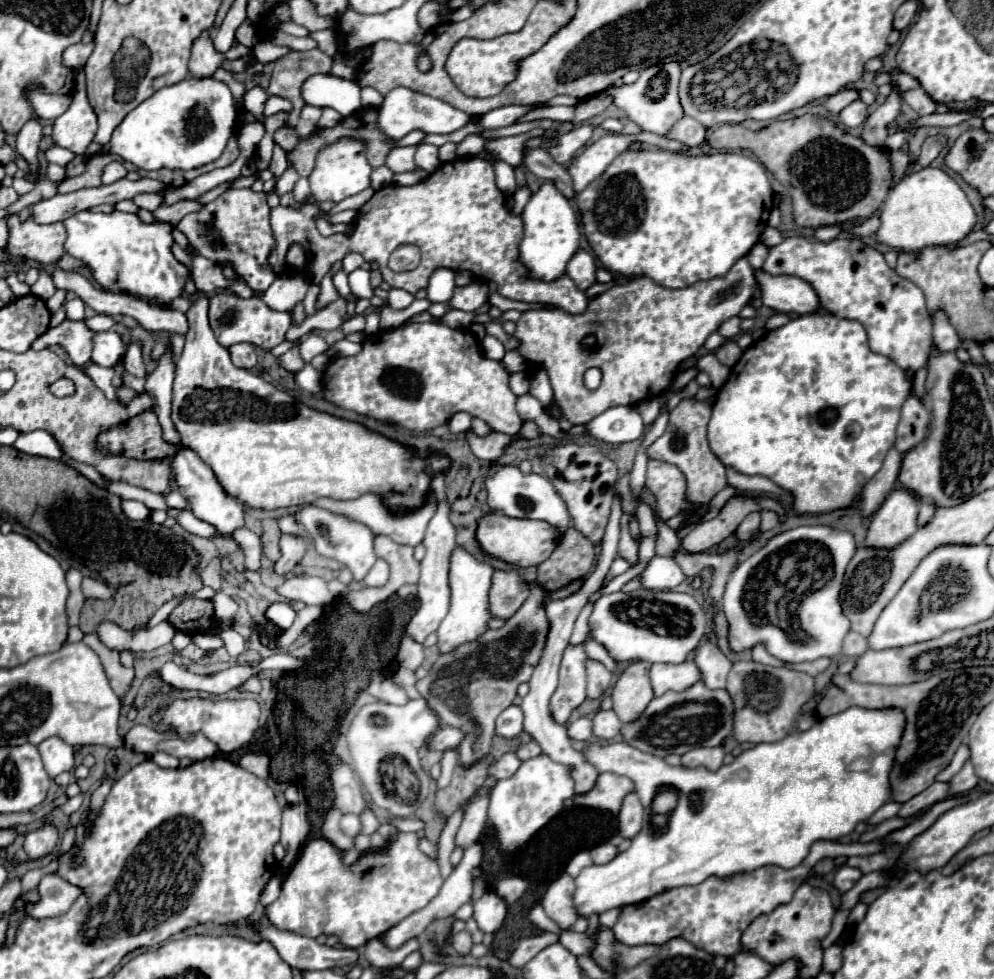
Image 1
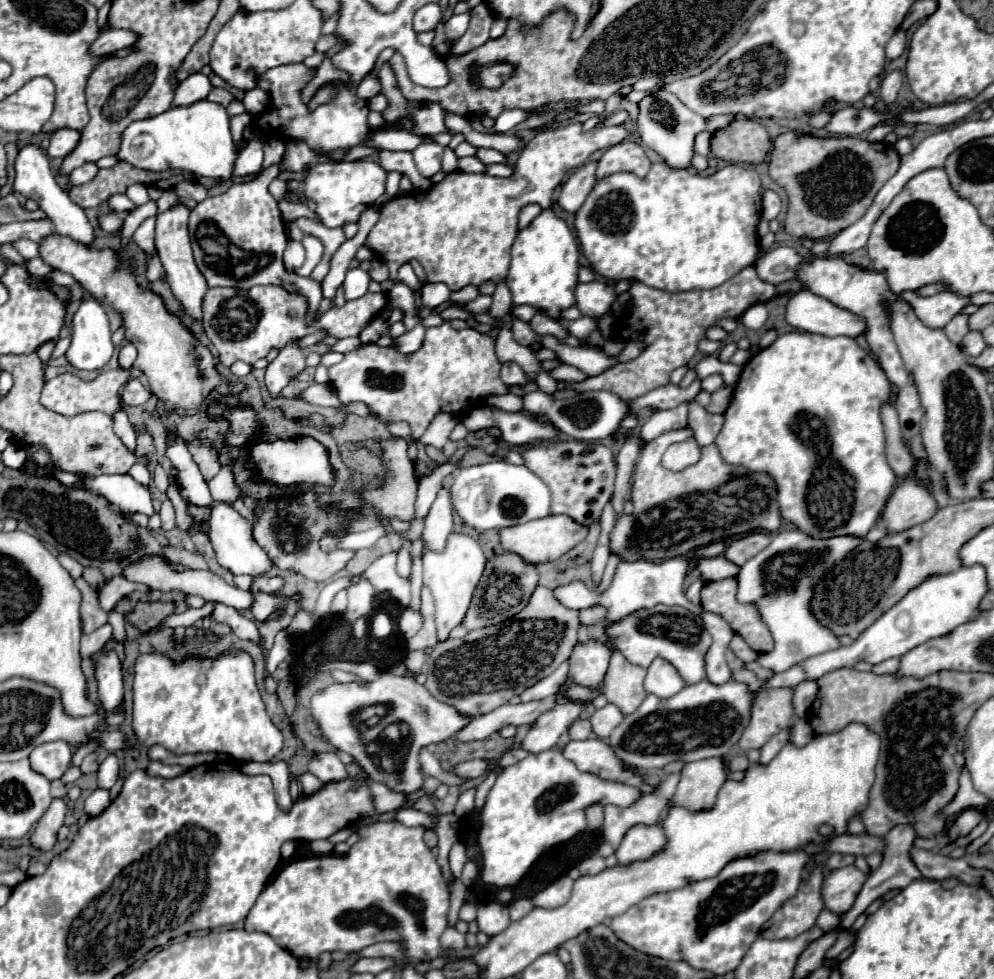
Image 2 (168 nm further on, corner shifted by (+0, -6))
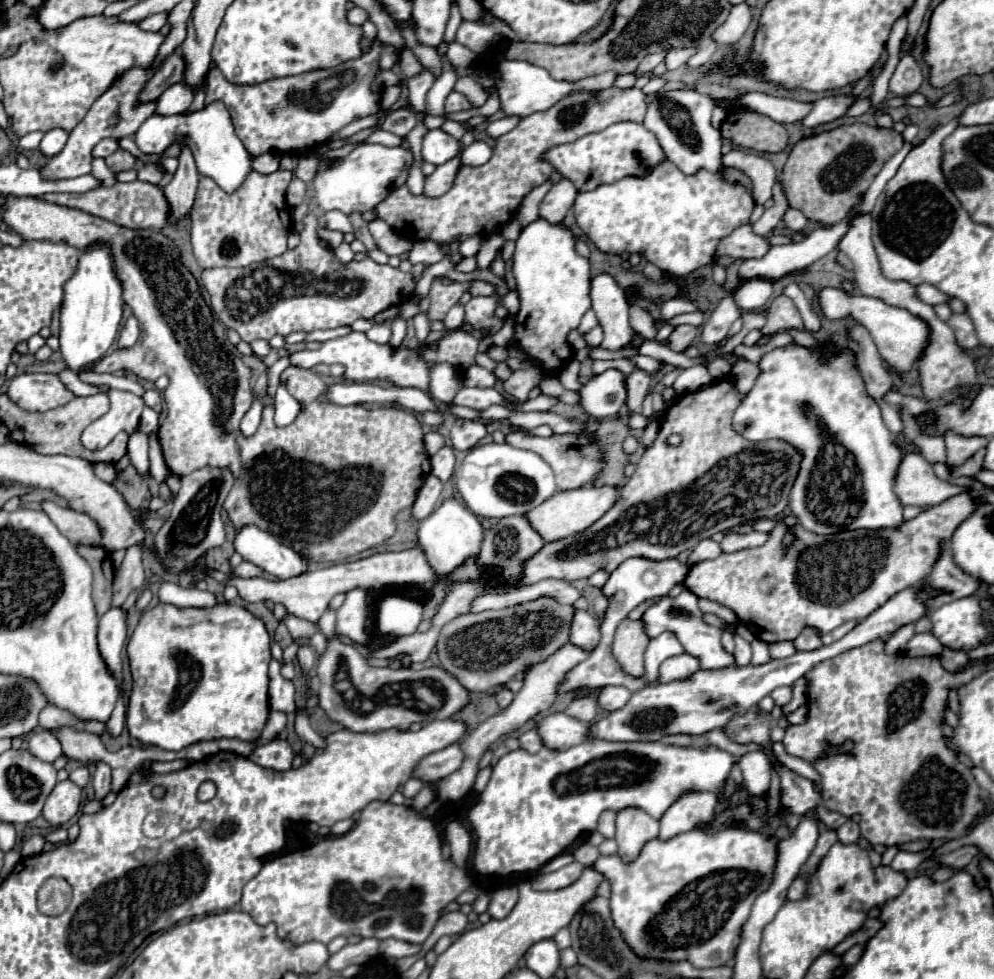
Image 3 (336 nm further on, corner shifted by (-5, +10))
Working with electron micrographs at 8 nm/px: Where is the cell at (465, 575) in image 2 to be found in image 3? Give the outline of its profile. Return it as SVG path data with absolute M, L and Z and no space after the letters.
M447 498L435 512L419 520L417 540L423 552L427 554L427 560L433 566L433 570L439 576L445 576L453 572L457 566L461 566L465 558L479 554L483 542L483 528L479 518L473 512L469 512L465 504L461 504L457 498Z

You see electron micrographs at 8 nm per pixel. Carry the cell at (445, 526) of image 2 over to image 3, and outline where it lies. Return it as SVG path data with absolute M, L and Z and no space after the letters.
M443 446L435 456L431 456L431 474L443 482L451 478L453 466L455 466L455 454L451 446Z

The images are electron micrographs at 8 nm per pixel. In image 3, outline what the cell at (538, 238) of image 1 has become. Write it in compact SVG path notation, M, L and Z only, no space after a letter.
M539 218L529 224L517 240L513 276L521 302L515 316L513 344L521 348L545 374L559 374L573 358L567 334L579 326L581 316L591 308L589 260L575 252L575 238L569 228L553 226Z

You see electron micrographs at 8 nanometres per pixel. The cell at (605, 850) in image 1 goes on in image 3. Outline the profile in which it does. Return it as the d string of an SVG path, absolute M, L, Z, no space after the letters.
M581 844L581 846L573 852L573 858L575 858L577 862L581 862L583 866L593 866L595 860L599 858L599 850L597 850L595 846L591 846L591 844Z

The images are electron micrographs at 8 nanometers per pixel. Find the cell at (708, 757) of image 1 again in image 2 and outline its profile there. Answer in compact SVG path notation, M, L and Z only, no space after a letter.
M708 758L688 762L682 768L682 776L672 796L672 802L686 806L688 810L710 808L716 800L720 786L726 782L726 766L722 758Z

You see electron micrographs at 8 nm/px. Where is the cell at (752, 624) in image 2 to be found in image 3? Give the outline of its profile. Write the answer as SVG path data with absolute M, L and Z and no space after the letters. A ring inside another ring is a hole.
M959 494L937 506L931 506L917 518L907 520L899 530L849 530L829 536L817 536L815 532L801 528L801 524L795 524L793 528L777 524L769 532L769 540L763 546L731 554L723 552L713 560L693 564L683 584L689 586L689 590L699 598L715 600L717 604L731 608L755 634L755 638L767 644L795 640L803 628L813 628L819 636L823 636L847 620L869 616L897 592L917 586L931 572L935 560L939 558L939 542L949 540L957 526L971 516L973 508L973 496ZM789 532L793 532L793 544L785 546L783 536Z

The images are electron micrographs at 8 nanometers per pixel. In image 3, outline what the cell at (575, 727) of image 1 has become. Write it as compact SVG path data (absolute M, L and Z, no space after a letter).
M579 698L579 700L573 700L565 708L567 716L577 718L577 720L587 722L587 724L595 720L595 712L597 712L597 700L595 698Z

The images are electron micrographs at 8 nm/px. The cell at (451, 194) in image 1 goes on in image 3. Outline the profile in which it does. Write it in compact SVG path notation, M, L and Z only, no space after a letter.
M611 86L601 92L571 92L553 108L523 118L517 124L517 130L499 136L499 148L493 148L489 162L483 166L461 166L453 188L443 196L413 196L407 186L401 186L389 194L375 210L379 218L385 220L395 232L405 234L411 240L433 240L437 244L449 244L457 236L465 240L475 234L495 232L515 216L521 200L553 174L553 168L541 160L545 150L573 142L589 132L601 132L615 122L643 122L645 112L647 94L641 88Z

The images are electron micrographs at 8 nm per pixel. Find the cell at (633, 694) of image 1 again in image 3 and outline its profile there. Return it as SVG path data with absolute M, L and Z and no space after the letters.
M621 620L613 638L613 656L621 664L627 674L643 676L643 654L649 644L649 636L645 636L645 624L641 620Z

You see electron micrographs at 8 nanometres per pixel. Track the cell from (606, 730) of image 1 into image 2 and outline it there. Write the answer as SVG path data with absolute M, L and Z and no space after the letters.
M606 704L604 708L596 710L594 716L590 718L592 730L594 730L594 734L596 734L598 738L606 740L606 738L612 734L612 728L616 728L622 718L624 718L622 712L620 712L614 704Z

